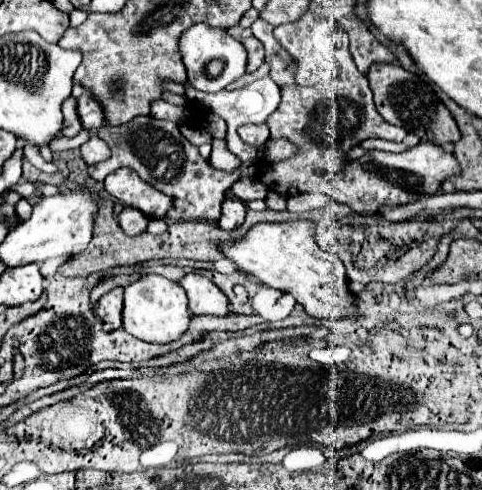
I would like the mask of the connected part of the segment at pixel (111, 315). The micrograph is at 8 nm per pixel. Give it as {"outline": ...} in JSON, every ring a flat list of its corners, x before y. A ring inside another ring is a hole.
{"outline":[[117,287,101,297,97,305,97,315,103,323,109,323,113,329,119,329,121,323,121,311,123,311,123,289]]}

